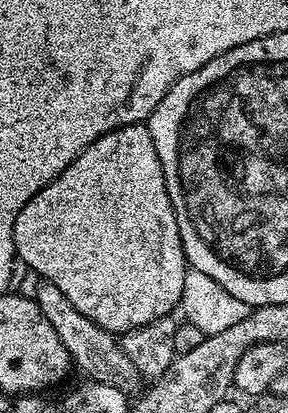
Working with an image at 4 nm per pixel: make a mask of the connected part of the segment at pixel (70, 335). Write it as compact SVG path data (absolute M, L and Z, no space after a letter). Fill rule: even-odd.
M39 281L38 287L32 291L32 297L37 302L40 312L44 312L44 320L52 324L56 336L60 336L60 344L68 348L68 356L75 367L83 370L85 377L92 382L107 382L110 386L118 386L122 390L130 392L140 375L128 356L124 356L121 341L110 331L100 328L96 320L88 320L84 312L76 312L74 305L68 301L68 296L56 288L56 284Z

